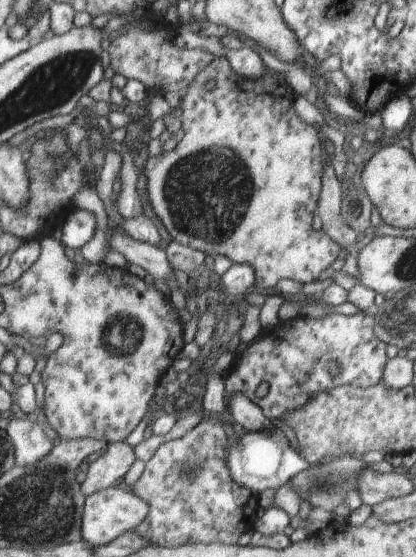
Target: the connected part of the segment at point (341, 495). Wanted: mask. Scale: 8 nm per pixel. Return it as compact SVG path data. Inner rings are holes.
M343 456L337 457L337 459L330 464L300 471L299 473L296 473L289 482L296 491L296 499L307 498L311 508L321 505L325 510L334 513L334 507L338 504L344 503L349 510L353 510L362 504L359 503L359 496L354 481L356 473L359 470L362 470L365 466L369 466L373 471L378 473L392 472L391 465L388 462L385 462L384 459L378 462L365 464L360 460Z

